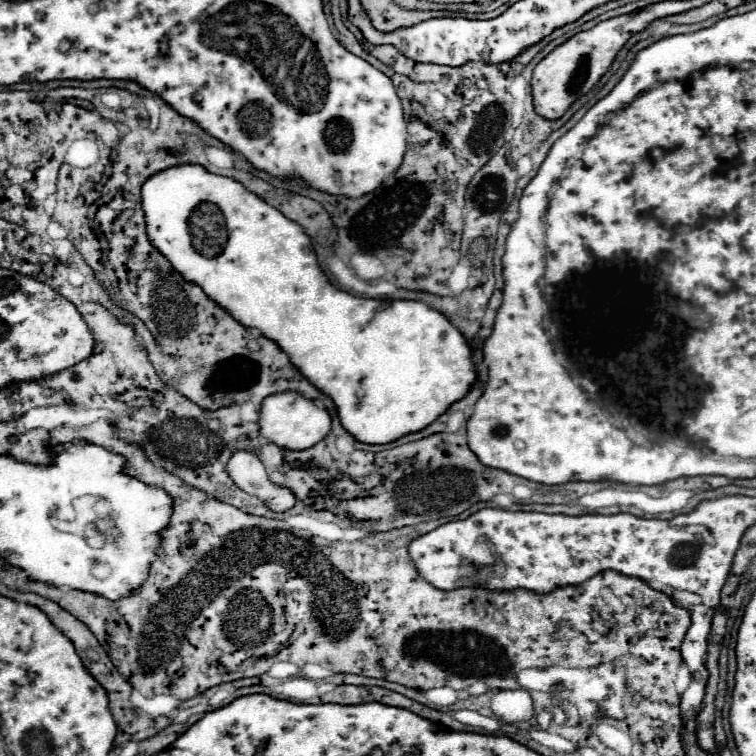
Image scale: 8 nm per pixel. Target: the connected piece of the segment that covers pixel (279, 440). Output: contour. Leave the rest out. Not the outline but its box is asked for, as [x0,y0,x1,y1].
[259,391,331,451]

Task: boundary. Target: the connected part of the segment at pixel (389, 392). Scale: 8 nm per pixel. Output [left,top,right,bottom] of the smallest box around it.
[141,165,477,443]

